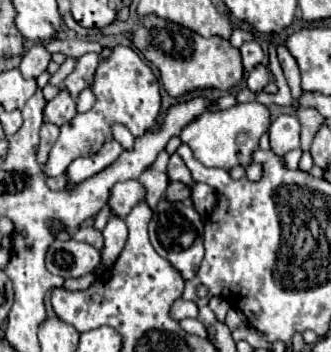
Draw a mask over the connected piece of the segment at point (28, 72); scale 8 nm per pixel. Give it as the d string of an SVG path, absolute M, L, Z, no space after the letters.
M35 44L31 50L27 50L23 54L19 70L21 70L23 78L37 78L41 72L45 72L49 62L51 62L51 54L45 50L45 46Z

